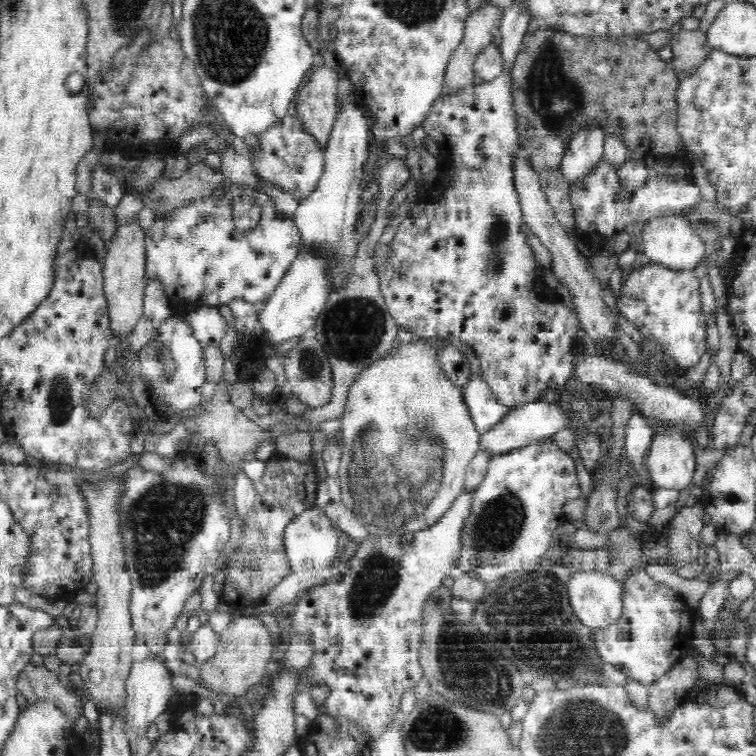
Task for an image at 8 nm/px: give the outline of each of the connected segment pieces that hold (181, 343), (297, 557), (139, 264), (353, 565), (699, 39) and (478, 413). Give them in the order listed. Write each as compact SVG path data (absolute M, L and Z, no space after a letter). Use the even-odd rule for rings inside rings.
M170 317L162 326L159 326L157 336L138 352L139 361L141 362L141 372L145 376L148 383L153 387L153 397L156 399L158 395L163 394L163 398L167 404L171 404L177 410L194 410L206 401L202 392L203 384L206 381L204 374L204 363L200 357L201 344L194 338L190 331L189 324L183 318ZM160 344L168 345L172 351L172 356L177 364L176 374L170 380L164 381L160 376L160 361L154 359L154 350Z
M317 504L308 507L286 527L284 544L294 572L306 570L326 571L326 568L336 558L344 537L333 524L327 512Z
M138 223L129 224L116 230L114 242L107 249L104 265L102 268L104 277L105 295L110 303L111 328L114 336L121 338L126 336L132 326L138 320L144 318L143 299L144 299L144 272L145 258L145 235Z
M460 495L434 524L426 528L406 533L370 533L366 540L361 541L345 574L329 578L298 598L290 617L292 627L309 630L318 650L316 658L308 666L303 689L315 683L328 685L329 694L324 698L327 715L358 721L373 737L378 736L389 722L391 711L397 708L403 693L413 689L421 680L423 671L419 664L418 640L422 632L422 602L436 586L440 586L443 578L453 574L452 564L456 564L460 550L460 528L468 516L468 508L469 496Z
M681 29L669 40L672 49L672 68L676 76L688 76L706 56L709 44L707 35L700 30Z
M473 375L463 387L471 417L480 434L502 422L507 414L516 408L500 402L490 385L480 376Z

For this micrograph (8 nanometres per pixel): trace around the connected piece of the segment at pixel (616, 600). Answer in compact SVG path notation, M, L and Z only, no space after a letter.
M600 570L572 572L566 580L566 593L570 609L578 622L592 628L602 628L616 622L622 608L622 587L608 572Z

